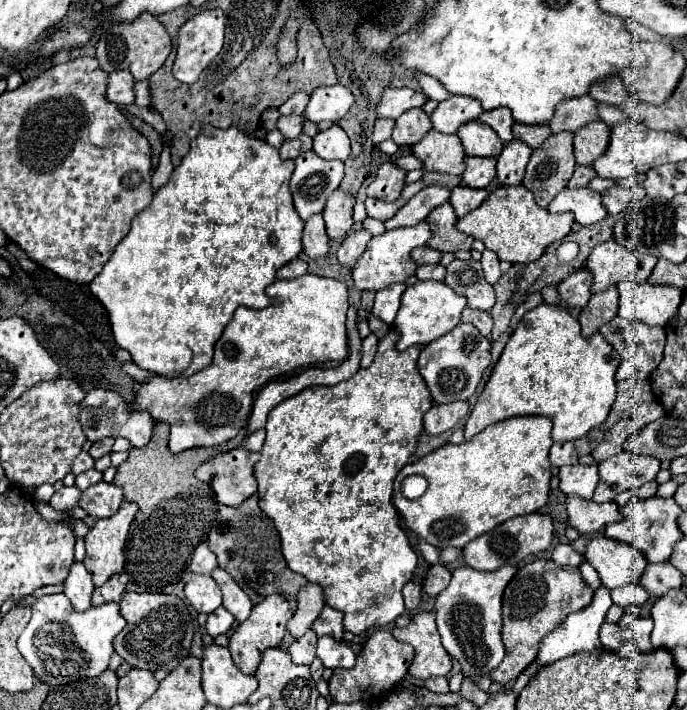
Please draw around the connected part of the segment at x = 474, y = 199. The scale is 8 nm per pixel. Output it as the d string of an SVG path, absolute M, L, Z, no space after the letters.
M459 184L459 186L455 186L455 190L451 190L449 204L455 208L455 214L461 218L467 212L479 208L487 196L489 196L489 190L475 190L475 188L467 188L467 186Z

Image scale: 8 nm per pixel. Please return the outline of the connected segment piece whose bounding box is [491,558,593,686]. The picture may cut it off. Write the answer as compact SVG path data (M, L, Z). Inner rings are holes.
M535 560L517 570L503 594L503 644L505 658L491 672L491 680L497 684L509 684L537 660L539 642L553 632L569 614L583 610L591 604L593 590L583 582L579 568L559 566L553 560Z

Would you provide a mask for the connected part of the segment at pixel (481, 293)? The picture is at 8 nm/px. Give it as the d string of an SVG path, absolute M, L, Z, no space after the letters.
M453 260L447 266L447 278L445 284L453 288L455 294L461 294L467 298L469 308L477 310L491 310L495 304L493 286L487 284L483 276L483 268L475 260Z

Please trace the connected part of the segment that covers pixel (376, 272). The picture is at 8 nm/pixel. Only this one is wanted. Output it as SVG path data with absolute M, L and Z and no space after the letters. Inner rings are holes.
M427 220L415 224L415 226L407 226L407 228L395 228L395 230L387 230L381 236L373 236L365 248L365 252L361 254L357 268L353 270L353 282L355 288L359 292L365 290L383 290L395 282L405 282L411 274L415 274L417 264L411 260L411 250L419 248L419 246L427 246L427 242L431 240L433 232L431 226L427 224Z

